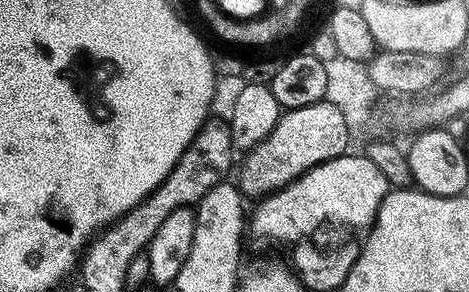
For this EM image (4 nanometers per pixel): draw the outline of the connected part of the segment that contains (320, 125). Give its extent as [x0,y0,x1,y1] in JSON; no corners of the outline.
[236,99,352,198]

